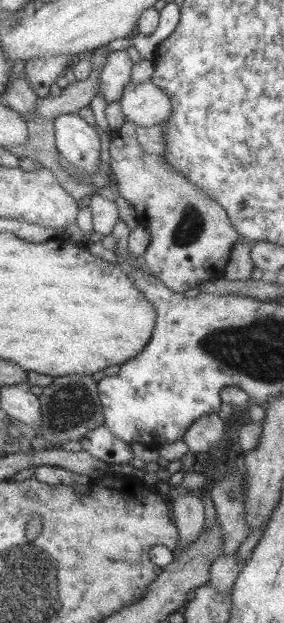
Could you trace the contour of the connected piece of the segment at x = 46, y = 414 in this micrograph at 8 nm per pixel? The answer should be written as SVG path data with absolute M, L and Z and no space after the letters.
M68 374L53 378L50 385L42 388L38 399L41 417L37 433L41 433L45 448L60 448L66 442L79 442L88 431L103 425L97 383L90 375Z

